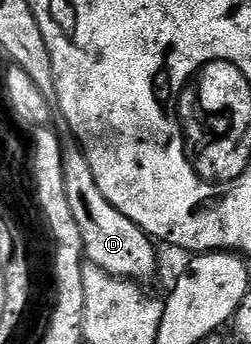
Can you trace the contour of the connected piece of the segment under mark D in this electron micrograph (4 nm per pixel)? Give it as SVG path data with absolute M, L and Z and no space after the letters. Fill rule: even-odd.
M62 133L60 139L67 201L79 226L79 232L82 233L84 257L92 265L116 278L128 278L138 284L144 283L144 278L151 277L157 270L158 247L154 239L139 229L130 218L123 216L123 212L119 212L119 208L115 208L111 200L107 200L107 196L99 192L89 157L75 141L72 133Z

